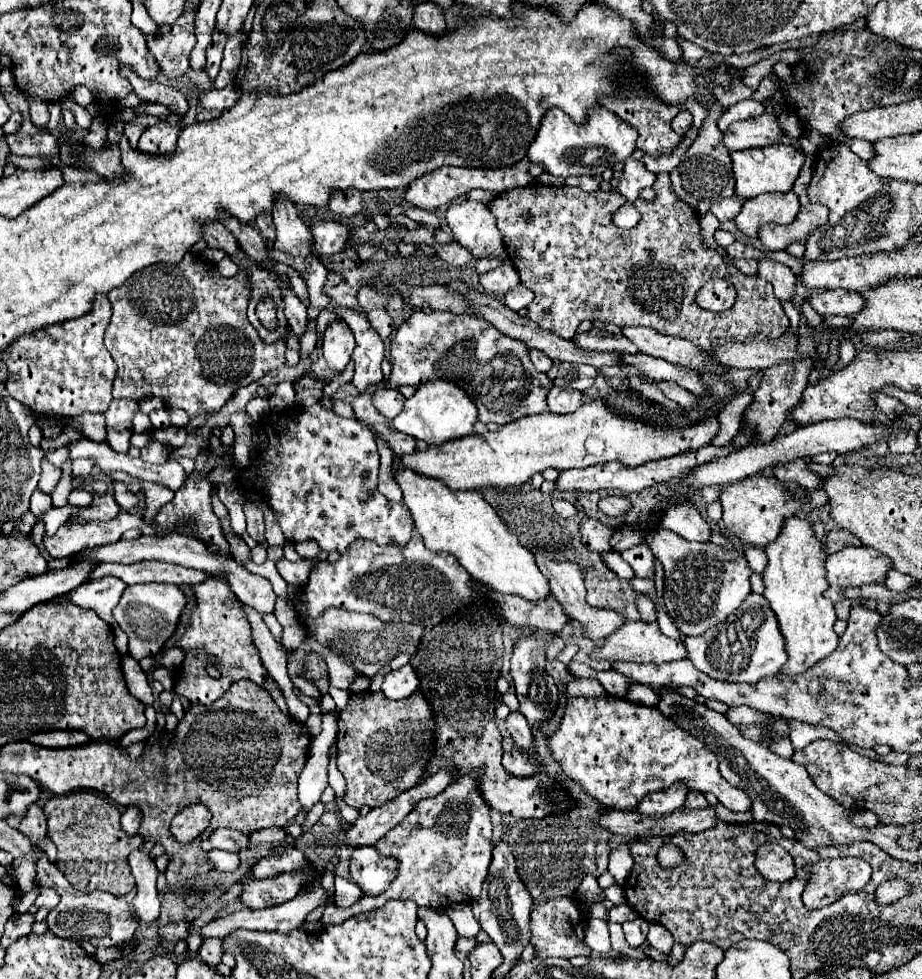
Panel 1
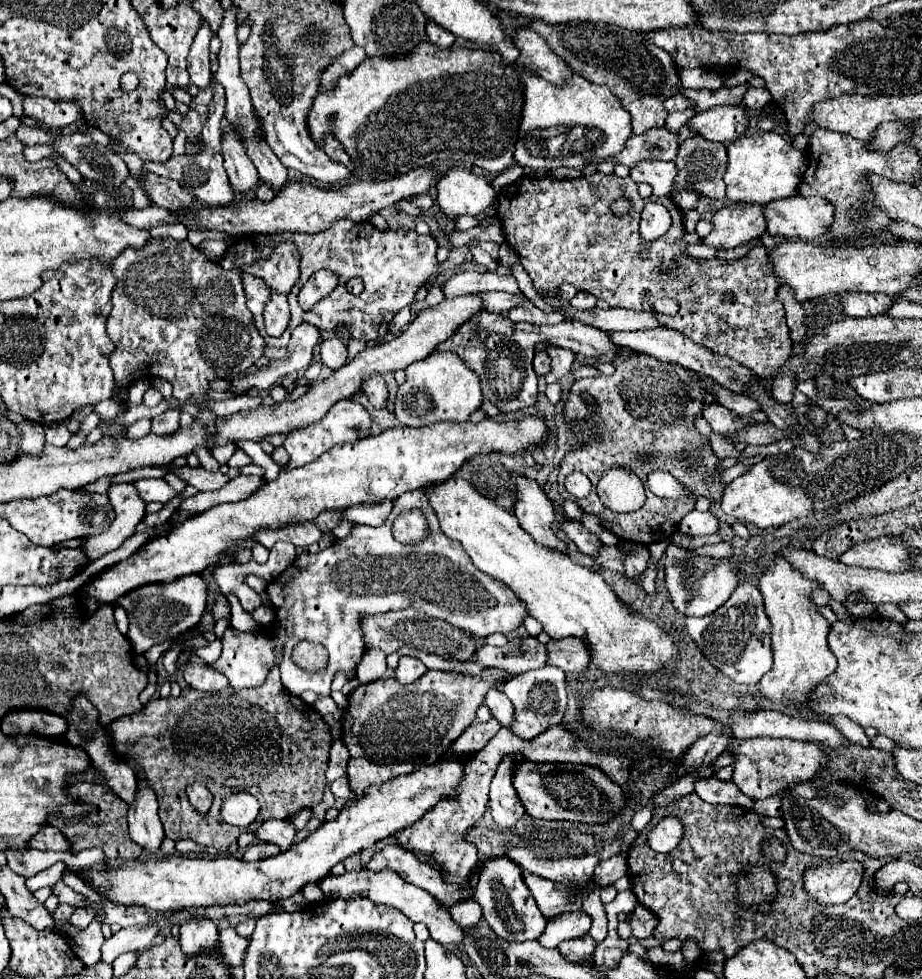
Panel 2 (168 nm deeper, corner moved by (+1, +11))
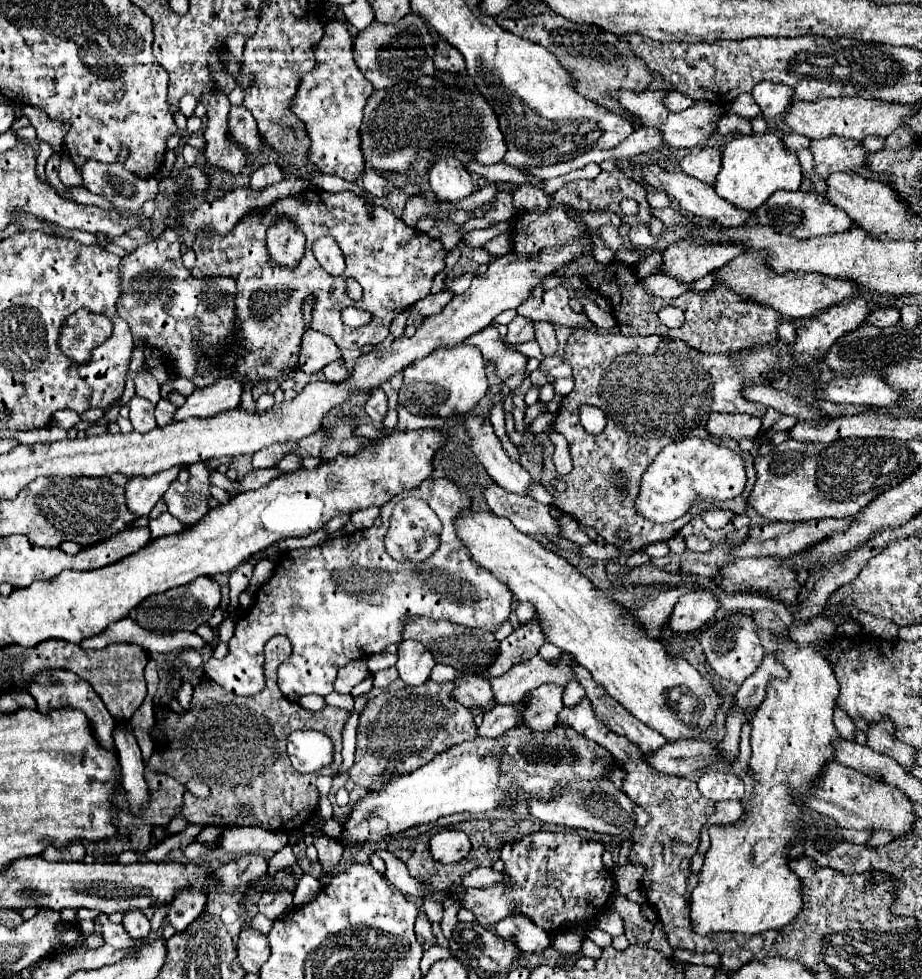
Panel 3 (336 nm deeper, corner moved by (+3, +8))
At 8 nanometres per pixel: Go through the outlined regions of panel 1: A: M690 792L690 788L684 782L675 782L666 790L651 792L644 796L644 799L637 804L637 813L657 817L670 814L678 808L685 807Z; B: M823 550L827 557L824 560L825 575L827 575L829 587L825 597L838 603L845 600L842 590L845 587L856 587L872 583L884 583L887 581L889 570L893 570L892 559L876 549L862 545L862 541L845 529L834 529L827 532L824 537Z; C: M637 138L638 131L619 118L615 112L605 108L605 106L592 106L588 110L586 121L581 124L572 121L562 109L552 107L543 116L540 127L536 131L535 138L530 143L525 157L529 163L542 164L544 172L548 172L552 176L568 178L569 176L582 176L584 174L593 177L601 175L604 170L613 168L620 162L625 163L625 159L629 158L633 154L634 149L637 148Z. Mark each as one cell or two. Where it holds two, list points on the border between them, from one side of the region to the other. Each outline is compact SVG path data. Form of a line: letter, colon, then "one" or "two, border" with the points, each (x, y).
A: one
B: two, border (861, 545), (847, 545), (827, 555)
C: one

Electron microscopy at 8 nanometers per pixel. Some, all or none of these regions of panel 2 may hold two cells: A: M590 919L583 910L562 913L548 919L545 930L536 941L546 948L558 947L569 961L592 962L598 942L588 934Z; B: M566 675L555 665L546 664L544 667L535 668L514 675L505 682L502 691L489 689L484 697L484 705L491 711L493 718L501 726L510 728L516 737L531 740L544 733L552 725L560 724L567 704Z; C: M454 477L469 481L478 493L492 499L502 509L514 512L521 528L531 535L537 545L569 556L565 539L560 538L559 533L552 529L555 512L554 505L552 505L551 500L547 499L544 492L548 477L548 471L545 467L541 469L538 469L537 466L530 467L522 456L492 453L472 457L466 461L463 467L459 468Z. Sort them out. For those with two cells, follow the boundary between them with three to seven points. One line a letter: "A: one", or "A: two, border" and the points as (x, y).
A: two, border (587, 934), (566, 938), (558, 946)
B: two, border (502, 691), (514, 710), (514, 719), (510, 727)
C: two, border (543, 488), (534, 480), (517, 475), (513, 479), (517, 490), (514, 511)

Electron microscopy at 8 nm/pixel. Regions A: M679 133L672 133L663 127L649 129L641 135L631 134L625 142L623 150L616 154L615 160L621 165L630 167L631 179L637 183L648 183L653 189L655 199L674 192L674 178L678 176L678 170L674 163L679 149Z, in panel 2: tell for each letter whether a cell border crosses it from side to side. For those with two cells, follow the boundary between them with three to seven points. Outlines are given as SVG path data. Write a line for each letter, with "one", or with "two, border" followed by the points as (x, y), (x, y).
A: two, border (673, 161), (645, 159), (640, 160), (630, 168)

